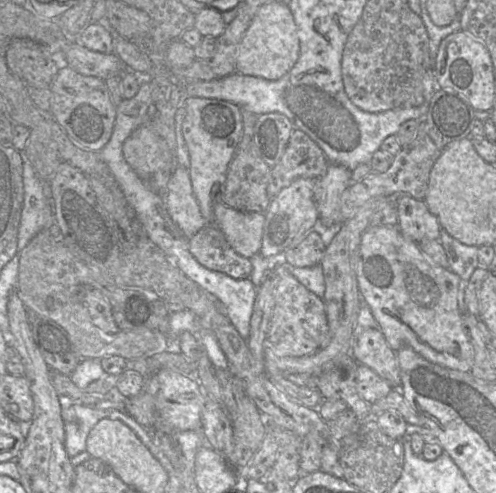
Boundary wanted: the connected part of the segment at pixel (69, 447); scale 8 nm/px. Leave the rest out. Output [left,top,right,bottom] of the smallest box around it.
[62,401,173,477]

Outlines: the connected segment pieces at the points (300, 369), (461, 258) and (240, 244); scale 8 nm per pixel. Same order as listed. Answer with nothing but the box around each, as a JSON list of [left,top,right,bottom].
[[274,197,396,375],[439,229,479,283],[214,203,264,258]]

